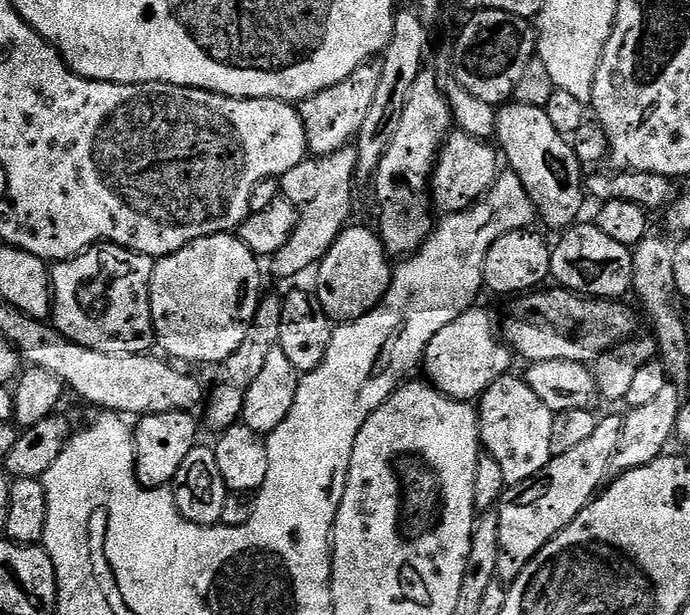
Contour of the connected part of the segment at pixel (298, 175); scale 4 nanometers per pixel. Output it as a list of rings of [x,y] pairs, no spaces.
[[[349,146],[329,156],[312,156],[306,158],[294,170],[279,177],[280,191],[296,205],[300,221],[290,242],[282,246],[271,257],[272,272],[280,280],[288,280],[308,267],[319,265],[324,255],[334,246],[341,232],[349,227],[352,216],[352,184],[356,180],[358,154],[355,147]]]

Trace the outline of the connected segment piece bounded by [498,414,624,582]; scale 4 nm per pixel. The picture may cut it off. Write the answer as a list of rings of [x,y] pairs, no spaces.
[[[605,415],[600,421],[598,430],[594,430],[594,434],[587,442],[581,442],[574,450],[570,450],[570,454],[553,456],[542,471],[534,474],[534,478],[511,485],[505,491],[498,508],[500,517],[498,576],[501,581],[515,580],[520,571],[563,528],[570,526],[570,522],[578,518],[578,514],[587,504],[592,503],[594,497],[601,491],[602,485],[609,479],[612,459],[620,445],[623,429],[623,415],[608,417]]]

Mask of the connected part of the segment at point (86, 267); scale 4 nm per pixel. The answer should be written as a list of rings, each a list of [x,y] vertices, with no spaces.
[[[97,244],[71,260],[61,260],[51,269],[54,326],[78,346],[106,354],[139,356],[153,347],[152,281],[153,257],[142,256],[116,244]]]

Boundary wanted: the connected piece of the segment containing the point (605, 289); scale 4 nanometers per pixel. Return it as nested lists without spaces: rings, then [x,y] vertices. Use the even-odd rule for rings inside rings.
[[[577,222],[563,233],[564,236],[552,248],[551,279],[561,288],[597,300],[620,300],[627,292],[633,291],[632,286],[632,249],[622,246],[622,242],[614,242],[607,234],[602,234],[600,227],[594,222]]]

